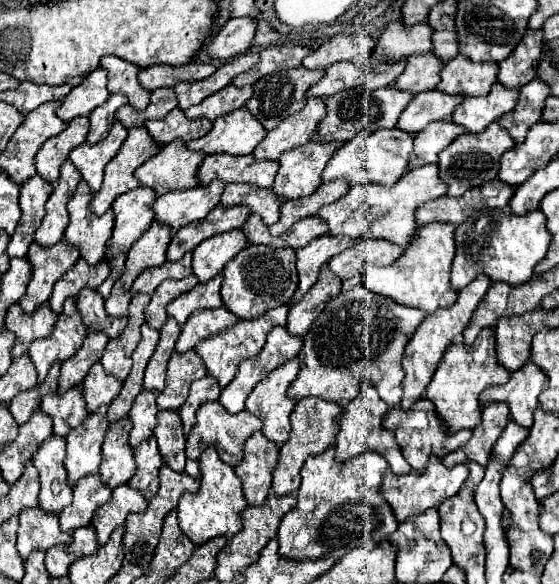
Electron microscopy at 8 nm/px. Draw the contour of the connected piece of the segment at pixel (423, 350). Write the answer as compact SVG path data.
M479 274L477 280L473 280L467 288L463 288L457 296L457 302L449 308L443 310L435 310L433 314L427 314L425 320L419 324L419 328L415 330L415 334L411 336L411 340L405 346L405 354L403 354L403 370L405 370L405 380L403 380L403 400L401 400L401 408L407 410L415 404L415 400L423 398L423 392L427 388L427 384L431 382L435 368L443 356L443 352L447 350L447 346L465 330L465 326L471 320L473 310L479 306L481 298L487 294L491 286L491 280L487 280L487 276Z

